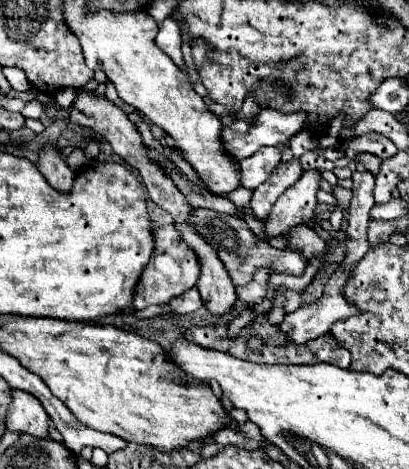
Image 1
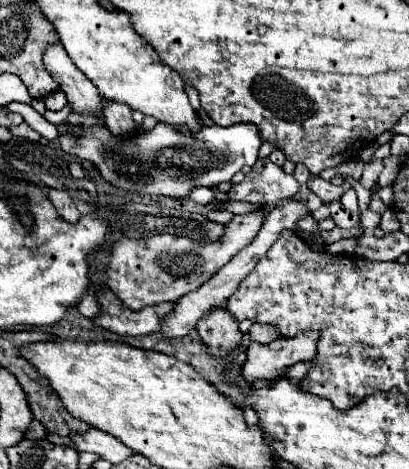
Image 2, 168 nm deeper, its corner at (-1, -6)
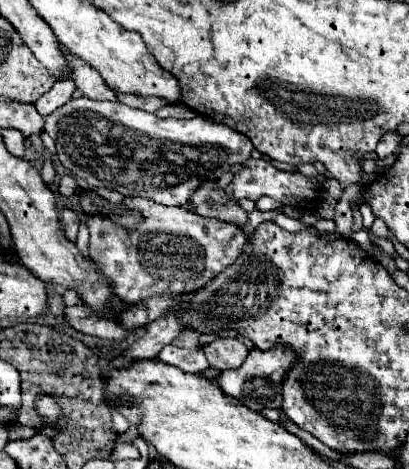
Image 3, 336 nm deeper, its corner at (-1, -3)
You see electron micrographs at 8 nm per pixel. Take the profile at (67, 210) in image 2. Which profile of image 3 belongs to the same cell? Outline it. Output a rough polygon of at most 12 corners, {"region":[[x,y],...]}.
{"region":[[73,208],[61,210],[65,236],[75,242],[79,214]]}

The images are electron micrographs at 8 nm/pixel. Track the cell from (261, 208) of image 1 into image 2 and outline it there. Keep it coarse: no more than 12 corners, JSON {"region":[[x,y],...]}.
{"region":[[263,209],[223,237],[117,239],[105,285],[135,311],[201,287],[255,239]]}

